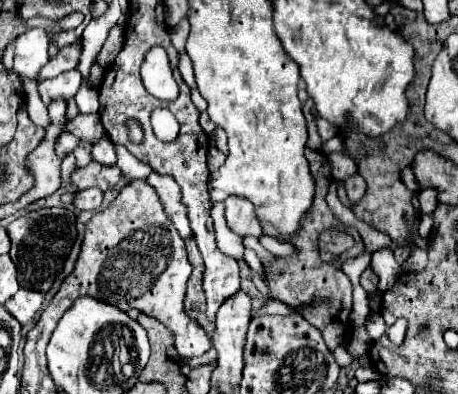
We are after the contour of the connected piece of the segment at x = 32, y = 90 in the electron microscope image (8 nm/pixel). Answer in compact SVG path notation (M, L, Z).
M21 77L25 89L25 99L26 99L26 110L35 121L35 125L41 125L41 127L47 127L49 125L49 117L47 117L47 107L45 107L42 102L38 90L38 83L35 80L31 80L26 77Z

